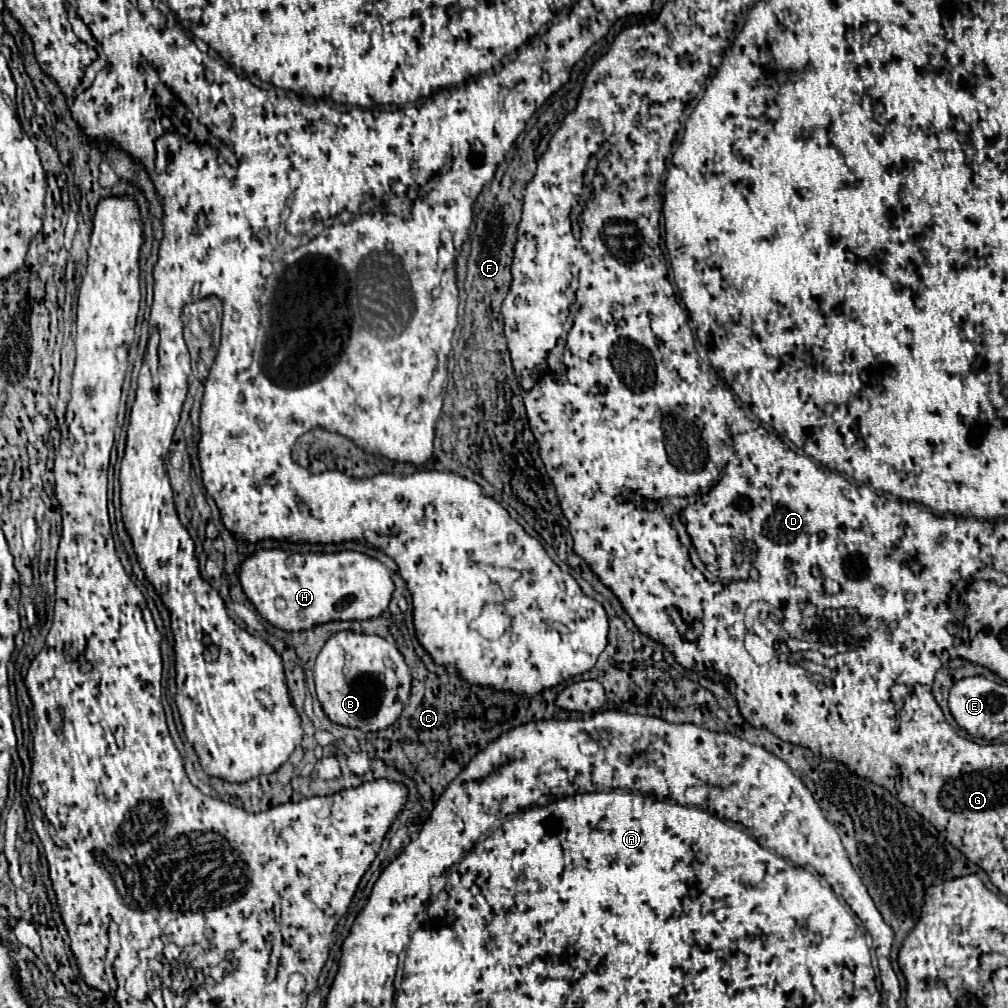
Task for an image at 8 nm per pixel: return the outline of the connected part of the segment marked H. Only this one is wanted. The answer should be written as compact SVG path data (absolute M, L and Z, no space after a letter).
M258 550L240 568L246 598L272 626L286 632L308 630L334 620L378 618L390 604L394 582L388 568L360 552L288 554L284 550Z

